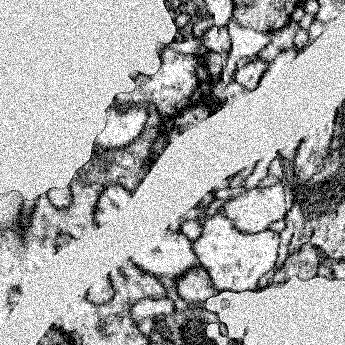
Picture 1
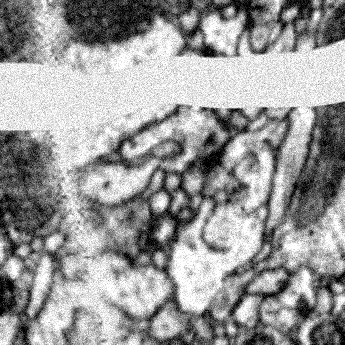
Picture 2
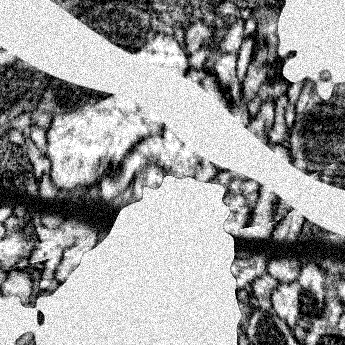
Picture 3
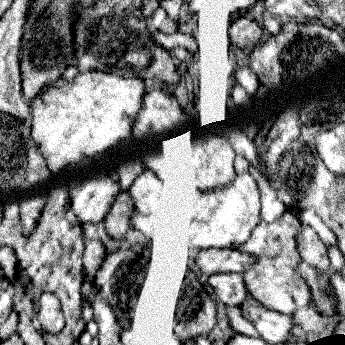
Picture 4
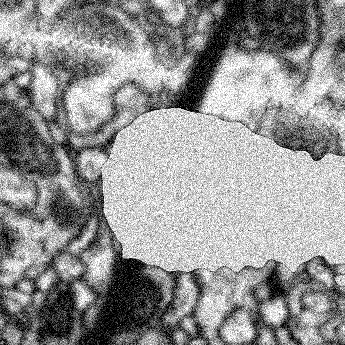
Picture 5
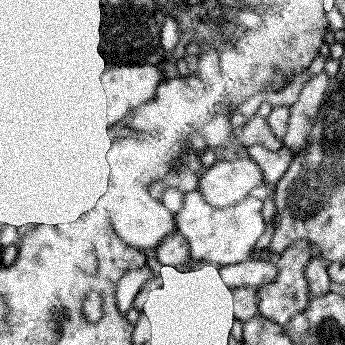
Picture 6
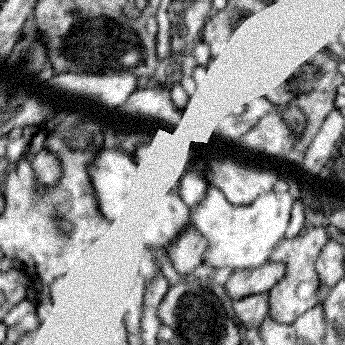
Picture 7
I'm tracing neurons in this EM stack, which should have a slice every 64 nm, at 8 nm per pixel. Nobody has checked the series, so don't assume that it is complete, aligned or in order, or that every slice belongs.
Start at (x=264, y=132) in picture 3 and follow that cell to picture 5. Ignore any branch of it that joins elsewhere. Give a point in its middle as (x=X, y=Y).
(x=92, y=163)

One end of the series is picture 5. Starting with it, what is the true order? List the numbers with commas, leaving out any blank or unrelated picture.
5, 4, 7, 6, 1, 2, 3

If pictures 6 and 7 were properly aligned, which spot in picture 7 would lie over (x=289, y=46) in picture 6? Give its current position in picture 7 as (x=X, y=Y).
(x=301, y=99)

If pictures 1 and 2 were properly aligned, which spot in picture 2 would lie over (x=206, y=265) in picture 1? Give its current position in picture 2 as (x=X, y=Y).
(x=171, y=296)

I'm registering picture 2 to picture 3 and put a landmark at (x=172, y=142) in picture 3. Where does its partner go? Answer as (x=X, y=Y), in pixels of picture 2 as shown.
(x=192, y=117)

